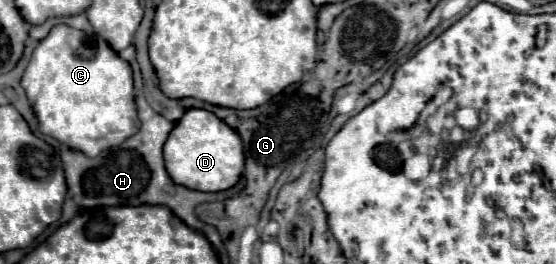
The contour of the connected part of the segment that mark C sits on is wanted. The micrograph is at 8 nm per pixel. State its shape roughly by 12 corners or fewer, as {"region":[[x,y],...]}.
{"region":[[57,24],[21,86],[93,158],[139,132],[131,66]]}

